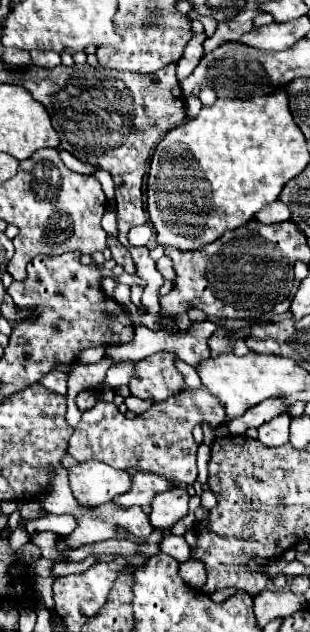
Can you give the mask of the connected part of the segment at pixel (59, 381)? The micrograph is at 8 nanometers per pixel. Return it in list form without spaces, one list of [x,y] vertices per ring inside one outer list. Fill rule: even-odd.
[[[52,370],[50,374],[46,374],[40,384],[50,388],[50,390],[56,390],[58,394],[66,394],[68,390],[68,374],[70,372],[58,372],[58,370]]]

